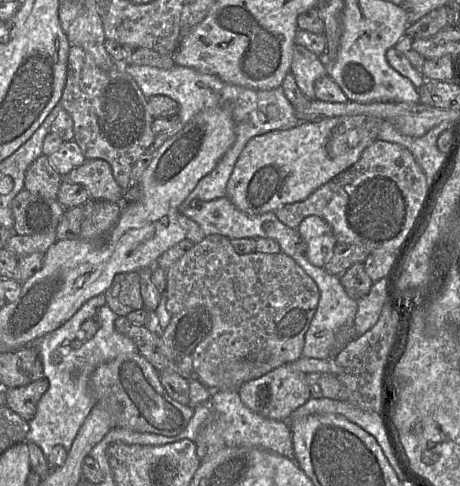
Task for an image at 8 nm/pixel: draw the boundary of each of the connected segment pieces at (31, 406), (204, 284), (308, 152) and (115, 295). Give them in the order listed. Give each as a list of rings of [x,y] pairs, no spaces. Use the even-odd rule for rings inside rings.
[[[44,377],[24,387],[8,389],[5,392],[6,405],[25,421],[31,421],[36,413],[39,400],[49,388]]]
[[[213,234],[206,236],[201,242],[194,244],[180,259],[173,263],[166,271],[167,281],[165,294],[167,297],[166,309],[171,314],[177,314],[182,310],[195,306],[205,307],[212,317],[212,328],[208,335],[202,340],[191,354],[193,360],[193,374],[196,379],[206,385],[210,390],[218,390],[220,387],[220,372],[223,372],[225,366],[237,360],[256,361],[256,364],[270,365],[271,369],[291,363],[302,357],[304,338],[310,322],[315,314],[319,302],[319,289],[314,280],[288,255],[279,252],[277,254],[267,254],[261,252],[252,252],[245,255],[238,254],[231,245],[230,239]]]
[[[338,116],[318,122],[300,122],[287,130],[273,130],[250,139],[240,153],[226,188],[227,198],[239,210],[258,215],[275,212],[285,204],[300,202],[316,189],[354,165],[365,148],[377,140],[384,120],[369,116]]]
[[[138,272],[116,274],[104,294],[108,307],[118,316],[144,308]]]

